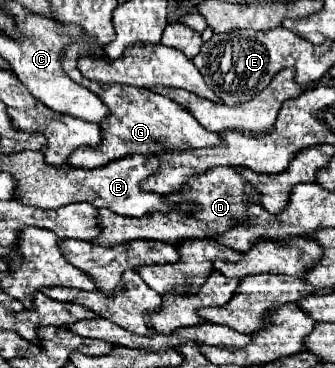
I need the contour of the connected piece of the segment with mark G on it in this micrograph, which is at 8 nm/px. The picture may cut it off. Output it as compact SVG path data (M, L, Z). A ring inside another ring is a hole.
M72 45L72 79L90 91L94 91L112 111L112 117L108 117L104 123L100 123L104 131L104 141L96 149L76 149L72 157L68 159L70 165L74 167L84 167L84 169L98 169L104 167L120 157L134 155L134 153L158 153L158 151L184 151L184 149L200 149L200 147L210 147L218 145L222 141L220 133L212 133L188 113L184 111L176 101L158 95L148 89L136 89L128 85L102 85L96 81L88 81L82 77L80 71L76 71L76 61L74 61L74 49L80 49L82 45Z

